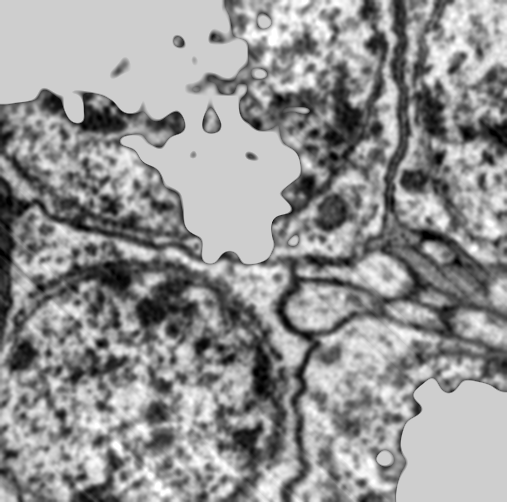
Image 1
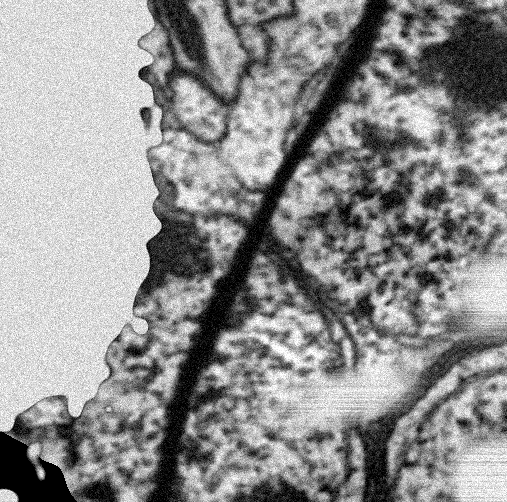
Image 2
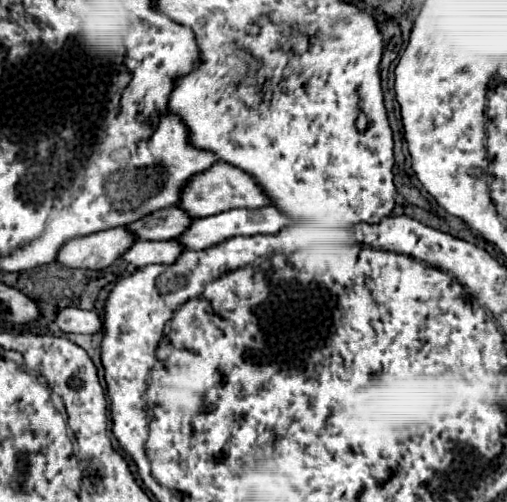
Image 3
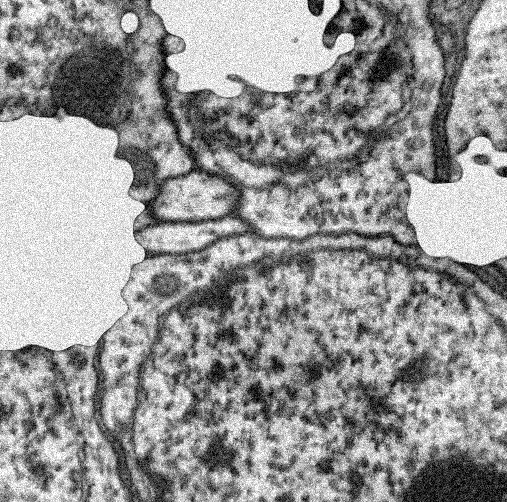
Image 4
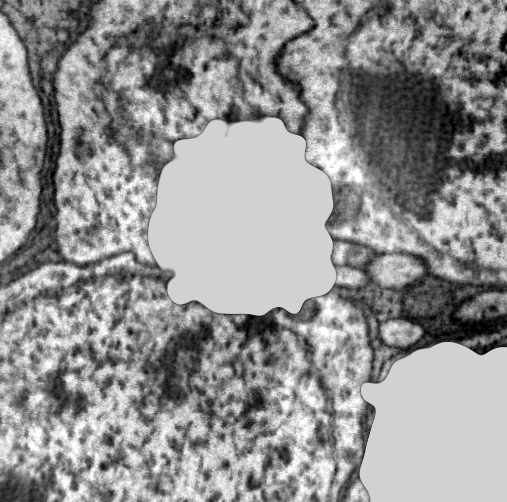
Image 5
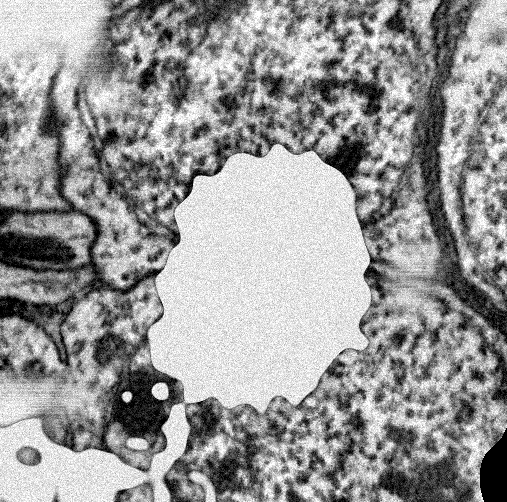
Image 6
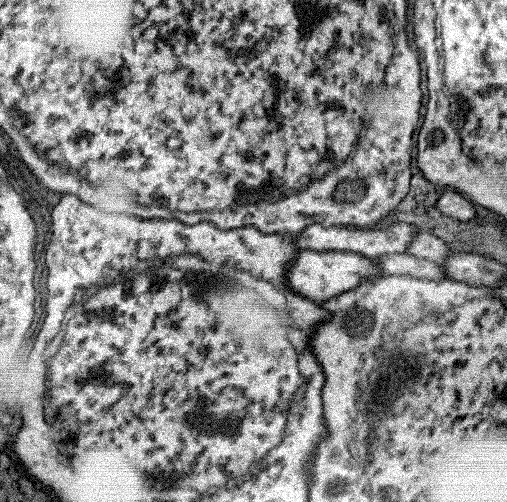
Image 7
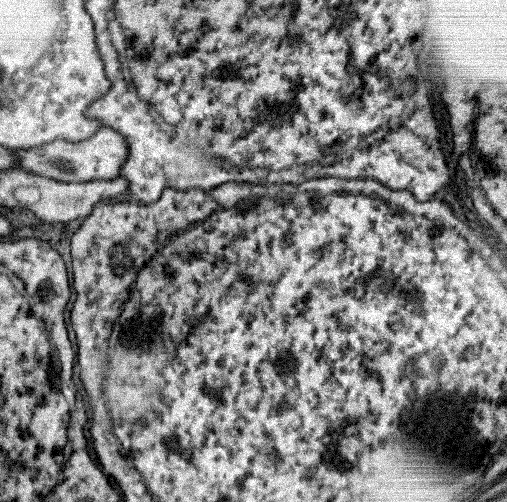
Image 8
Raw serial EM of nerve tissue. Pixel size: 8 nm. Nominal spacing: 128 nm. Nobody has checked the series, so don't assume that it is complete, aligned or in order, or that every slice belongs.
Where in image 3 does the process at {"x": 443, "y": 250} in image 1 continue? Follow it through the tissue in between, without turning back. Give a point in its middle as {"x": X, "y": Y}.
{"x": 71, "y": 319}

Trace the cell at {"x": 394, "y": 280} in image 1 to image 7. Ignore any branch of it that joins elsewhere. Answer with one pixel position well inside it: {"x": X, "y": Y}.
{"x": 370, "y": 242}

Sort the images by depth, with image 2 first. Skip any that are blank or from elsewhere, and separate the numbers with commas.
2, 6, 8, 1, 7, 4, 5, 3

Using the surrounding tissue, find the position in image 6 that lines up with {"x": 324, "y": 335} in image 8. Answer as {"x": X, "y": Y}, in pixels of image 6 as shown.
{"x": 317, "y": 410}

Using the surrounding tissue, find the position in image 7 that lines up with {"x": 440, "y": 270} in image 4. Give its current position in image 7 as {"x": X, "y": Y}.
{"x": 62, "y": 168}

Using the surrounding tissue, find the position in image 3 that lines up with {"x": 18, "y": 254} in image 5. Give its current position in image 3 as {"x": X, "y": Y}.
{"x": 441, "y": 209}

